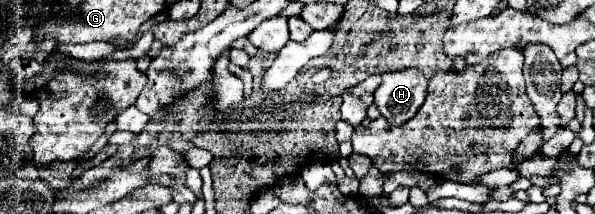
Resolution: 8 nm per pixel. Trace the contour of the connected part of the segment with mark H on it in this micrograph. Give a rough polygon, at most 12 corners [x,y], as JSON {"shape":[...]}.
{"shape":[[418,69],[384,73],[374,103],[402,125],[422,107]]}

